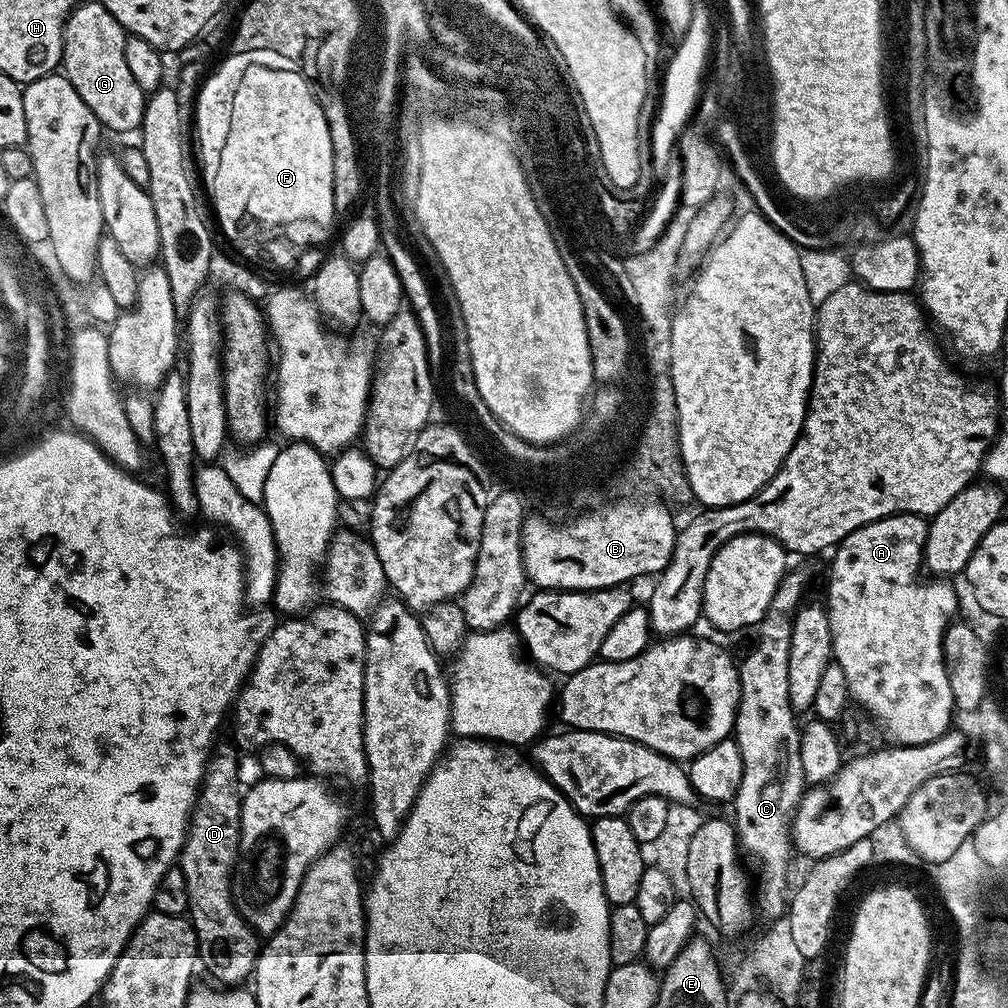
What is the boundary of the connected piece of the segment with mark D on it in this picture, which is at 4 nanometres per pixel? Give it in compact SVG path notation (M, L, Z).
M219 743L209 756L178 861L178 867L186 878L186 916L195 931L201 967L205 967L213 979L211 981L221 987L245 983L244 980L247 977L249 979L255 969L260 949L259 937L245 923L234 899L234 871L239 861L243 793L238 754L232 745Z

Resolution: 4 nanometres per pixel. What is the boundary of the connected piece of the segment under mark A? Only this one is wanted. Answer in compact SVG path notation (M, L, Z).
M887 516L878 522L870 522L858 530L854 530L835 549L836 557L832 560L832 577L828 580L828 621L832 631L832 654L834 663L842 666L842 674L846 674L848 694L853 701L856 700L865 713L872 712L874 719L880 723L884 731L885 741L896 746L911 746L914 744L930 744L933 740L939 740L944 732L953 727L952 712L957 711L954 691L951 690L950 678L948 677L949 664L944 656L944 634L950 624L953 623L960 607L960 599L956 596L951 583L944 578L927 578L920 580L922 565L924 563L924 543L927 541L929 521L922 516Z

